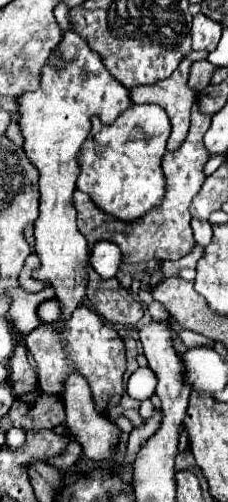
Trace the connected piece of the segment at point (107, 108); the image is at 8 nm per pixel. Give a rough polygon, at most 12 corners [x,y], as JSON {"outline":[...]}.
{"outline":[[66,30],[40,88],[18,96],[40,172],[34,224],[60,332],[86,298],[88,240],[72,194],[90,118],[132,102]]}

